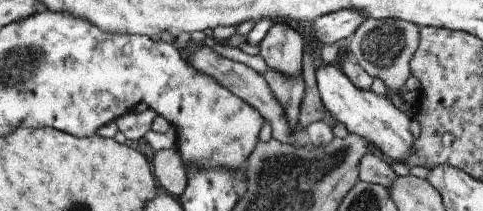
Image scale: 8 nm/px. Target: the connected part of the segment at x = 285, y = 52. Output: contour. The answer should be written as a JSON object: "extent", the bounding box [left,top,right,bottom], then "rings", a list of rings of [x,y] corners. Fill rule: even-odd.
{"extent":[260,23,304,77],"rings":[[[274,23],[260,45],[260,57],[266,61],[268,69],[276,69],[286,77],[296,77],[302,73],[304,41],[302,37],[284,23]]]}

